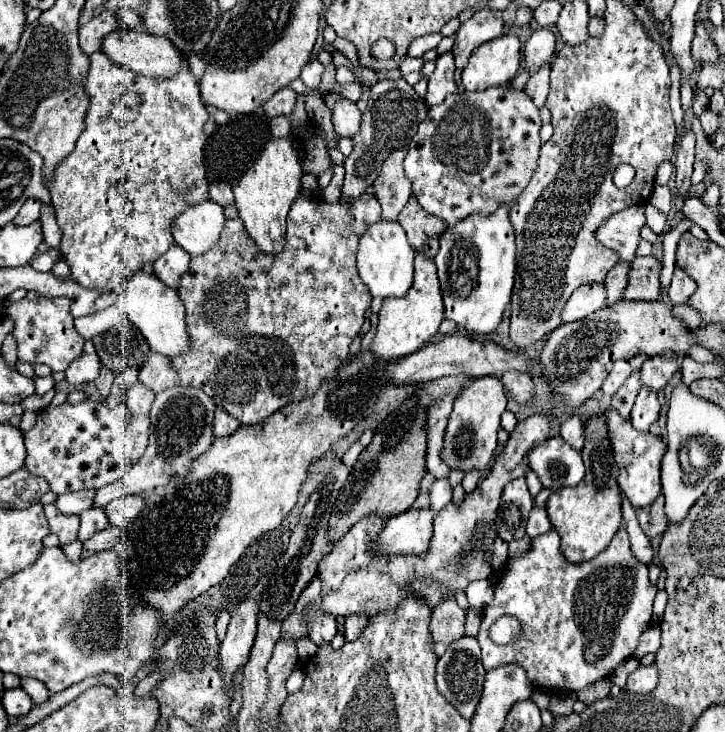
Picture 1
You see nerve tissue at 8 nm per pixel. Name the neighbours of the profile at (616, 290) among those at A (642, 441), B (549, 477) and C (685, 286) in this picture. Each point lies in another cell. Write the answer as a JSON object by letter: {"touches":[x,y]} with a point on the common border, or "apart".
{"A":"apart","B":"apart","C":"apart"}

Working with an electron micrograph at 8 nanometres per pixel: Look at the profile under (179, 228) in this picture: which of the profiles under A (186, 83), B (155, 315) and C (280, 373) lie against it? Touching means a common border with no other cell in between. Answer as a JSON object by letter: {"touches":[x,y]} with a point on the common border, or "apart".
{"A":{"touches":[179,213]},"B":"apart","C":{"touches":[215,241]}}

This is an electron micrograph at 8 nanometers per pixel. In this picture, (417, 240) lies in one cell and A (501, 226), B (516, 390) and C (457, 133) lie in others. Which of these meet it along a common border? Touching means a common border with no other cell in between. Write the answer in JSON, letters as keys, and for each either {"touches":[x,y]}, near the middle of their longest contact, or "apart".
{"A":{"touches":[443,233]},"B":"apart","C":{"touches":[428,212]}}

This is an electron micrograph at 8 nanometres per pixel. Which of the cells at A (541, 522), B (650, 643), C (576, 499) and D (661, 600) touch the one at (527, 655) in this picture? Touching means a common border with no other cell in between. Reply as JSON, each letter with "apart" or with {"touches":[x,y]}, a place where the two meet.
{"A":{"touches":[541,534]},"B":{"touches":[639,638]},"C":{"touches":[585,561]},"D":{"touches":[652,606]}}

